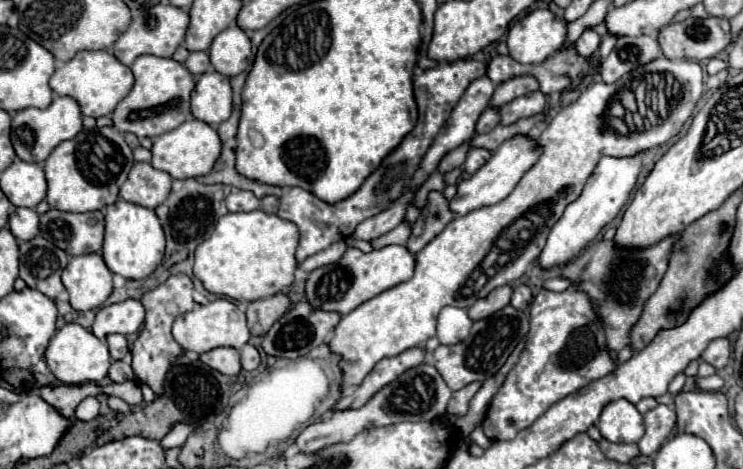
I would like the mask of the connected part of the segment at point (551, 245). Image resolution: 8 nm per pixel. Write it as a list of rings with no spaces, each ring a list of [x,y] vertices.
[[[638,152],[634,156],[622,156],[622,158],[620,156],[602,156],[594,174],[586,182],[582,196],[576,202],[572,202],[566,208],[566,212],[562,214],[562,218],[554,224],[554,228],[548,236],[548,242],[538,258],[540,266],[552,268],[552,266],[570,262],[588,246],[588,242],[592,242],[598,236],[598,232],[608,222],[612,222],[618,216],[618,212],[622,210],[622,206],[626,204],[626,200],[630,198],[630,194],[636,186],[636,178],[642,170],[642,160],[644,160],[644,152]]]

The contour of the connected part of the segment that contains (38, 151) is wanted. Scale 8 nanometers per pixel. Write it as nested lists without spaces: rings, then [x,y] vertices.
[[[56,96],[54,102],[44,110],[24,108],[16,112],[16,116],[12,118],[12,144],[14,144],[18,158],[26,162],[42,164],[60,142],[74,138],[80,130],[82,130],[80,104],[70,96]]]

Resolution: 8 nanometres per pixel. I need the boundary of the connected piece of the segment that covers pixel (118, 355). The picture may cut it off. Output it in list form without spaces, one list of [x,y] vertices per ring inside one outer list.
[[[108,334],[106,336],[106,344],[108,344],[110,356],[114,360],[128,358],[128,342],[126,342],[126,338],[122,334]]]

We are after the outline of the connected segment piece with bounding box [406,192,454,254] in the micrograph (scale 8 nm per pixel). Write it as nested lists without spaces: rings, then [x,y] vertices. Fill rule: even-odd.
[[[430,192],[426,206],[422,208],[418,220],[412,226],[412,234],[410,234],[406,248],[410,248],[410,252],[414,252],[414,254],[420,252],[438,232],[442,232],[442,228],[446,228],[446,224],[452,218],[454,218],[454,212],[450,210],[444,194]]]

